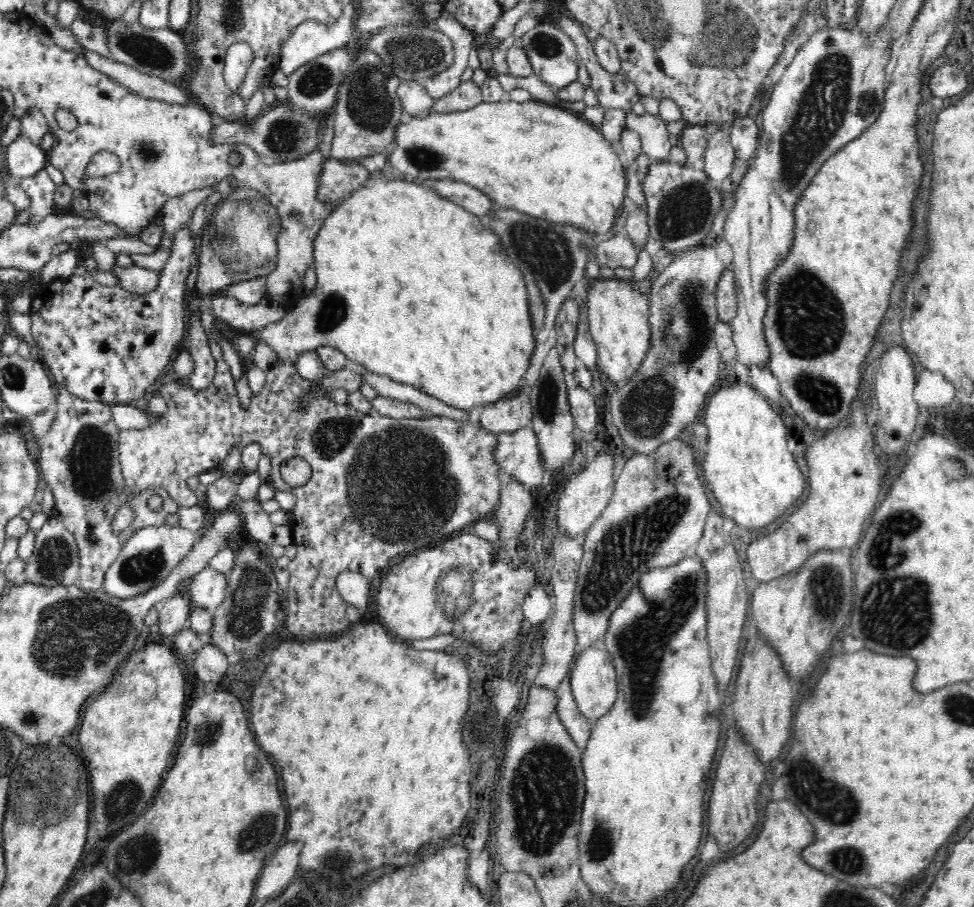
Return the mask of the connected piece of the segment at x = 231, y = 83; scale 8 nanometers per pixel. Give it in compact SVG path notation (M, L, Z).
M234 42L226 50L224 58L224 83L233 93L238 93L244 85L253 53L246 42Z

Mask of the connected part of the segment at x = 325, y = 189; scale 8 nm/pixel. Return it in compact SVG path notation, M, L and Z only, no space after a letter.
M329 157L328 162L323 165L319 180L319 189L317 199L322 202L331 202L336 204L342 198L348 196L350 192L363 187L370 176L370 172L364 165L343 164L338 160Z

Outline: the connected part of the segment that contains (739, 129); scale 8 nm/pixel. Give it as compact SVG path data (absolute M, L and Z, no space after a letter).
M749 117L737 118L734 121L734 126L728 129L735 158L752 160L754 152L759 147L758 126L754 123L754 119Z

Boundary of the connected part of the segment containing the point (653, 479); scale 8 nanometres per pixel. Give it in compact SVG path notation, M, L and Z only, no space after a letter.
M676 439L661 444L649 455L634 454L624 464L608 506L591 524L585 536L574 594L574 656L556 689L557 714L580 749L585 748L593 725L579 711L569 684L576 656L588 647L602 644L613 610L636 588L645 572L672 567L695 553L712 506L696 466L693 446Z

